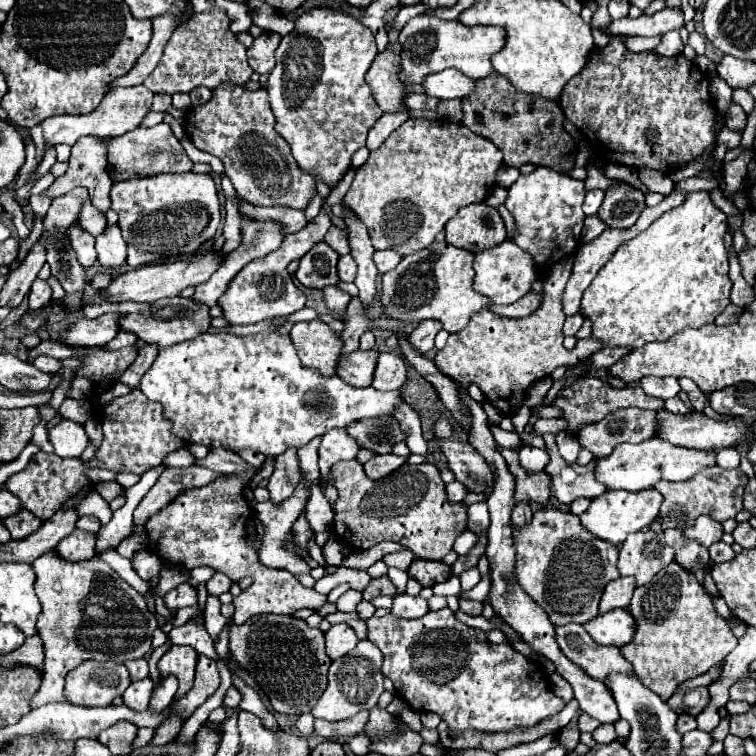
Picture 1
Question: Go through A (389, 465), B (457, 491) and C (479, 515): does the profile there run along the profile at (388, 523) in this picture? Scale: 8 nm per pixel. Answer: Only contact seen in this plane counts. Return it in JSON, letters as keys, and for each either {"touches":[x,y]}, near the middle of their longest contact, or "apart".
{"A":{"touches":[380,478]},"B":{"touches":[448,497]},"C":{"touches":[467,517]}}

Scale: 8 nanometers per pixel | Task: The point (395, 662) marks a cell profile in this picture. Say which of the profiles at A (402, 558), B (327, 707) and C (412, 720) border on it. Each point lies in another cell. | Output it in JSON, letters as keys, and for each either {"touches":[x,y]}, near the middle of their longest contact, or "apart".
{"A":"apart","B":{"touches":[382,654]},"C":{"touches":[412,708]}}

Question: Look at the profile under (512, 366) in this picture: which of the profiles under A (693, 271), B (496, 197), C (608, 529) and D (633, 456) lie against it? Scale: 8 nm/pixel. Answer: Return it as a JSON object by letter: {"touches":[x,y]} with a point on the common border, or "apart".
{"A":{"touches":[597,341]},"B":"apart","C":"apart","D":"apart"}

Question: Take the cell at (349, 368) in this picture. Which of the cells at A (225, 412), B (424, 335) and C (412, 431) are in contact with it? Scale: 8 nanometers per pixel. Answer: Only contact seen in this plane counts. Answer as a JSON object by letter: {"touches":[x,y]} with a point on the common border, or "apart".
{"A":{"touches":[351,384]},"B":"apart","C":"apart"}

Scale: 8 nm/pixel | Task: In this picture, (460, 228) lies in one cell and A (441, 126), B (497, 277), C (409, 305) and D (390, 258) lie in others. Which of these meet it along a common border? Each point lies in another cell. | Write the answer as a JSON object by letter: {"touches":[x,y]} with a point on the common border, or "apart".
{"A":{"touches":[458,211]},"B":{"touches":[492,247]},"C":{"touches":[459,247]},"D":"apart"}

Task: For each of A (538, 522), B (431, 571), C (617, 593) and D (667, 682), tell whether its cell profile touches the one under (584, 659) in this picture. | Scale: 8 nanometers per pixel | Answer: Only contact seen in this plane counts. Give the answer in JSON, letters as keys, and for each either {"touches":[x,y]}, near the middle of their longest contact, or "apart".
{"A":{"touches":[569,624]},"B":"apart","C":"apart","D":{"touches":[627,660]}}

